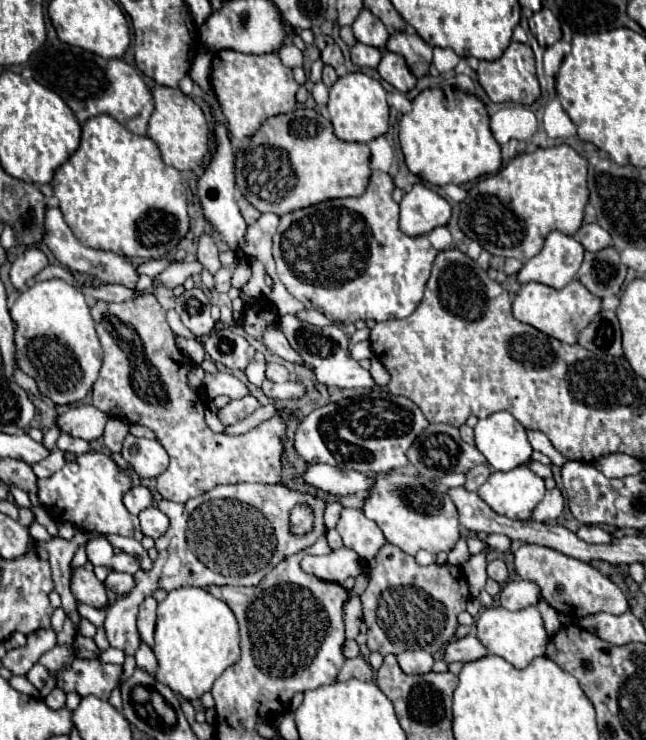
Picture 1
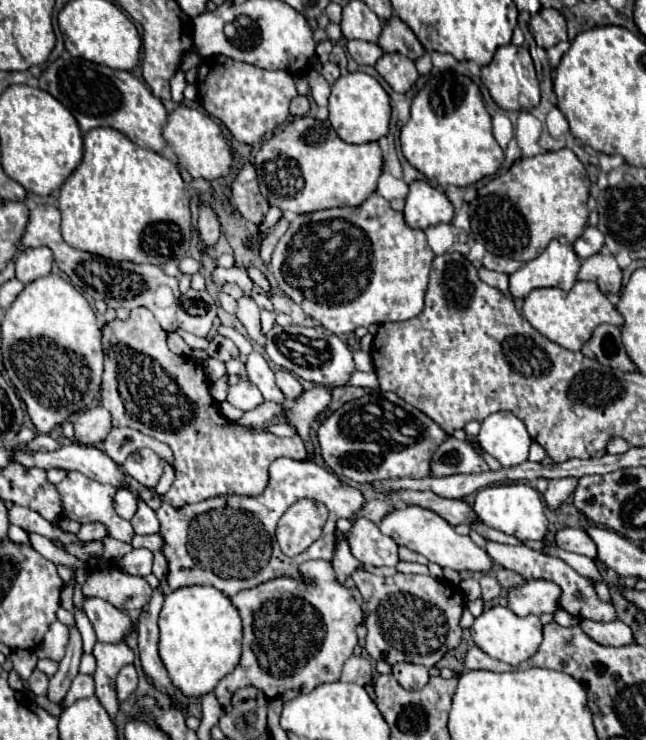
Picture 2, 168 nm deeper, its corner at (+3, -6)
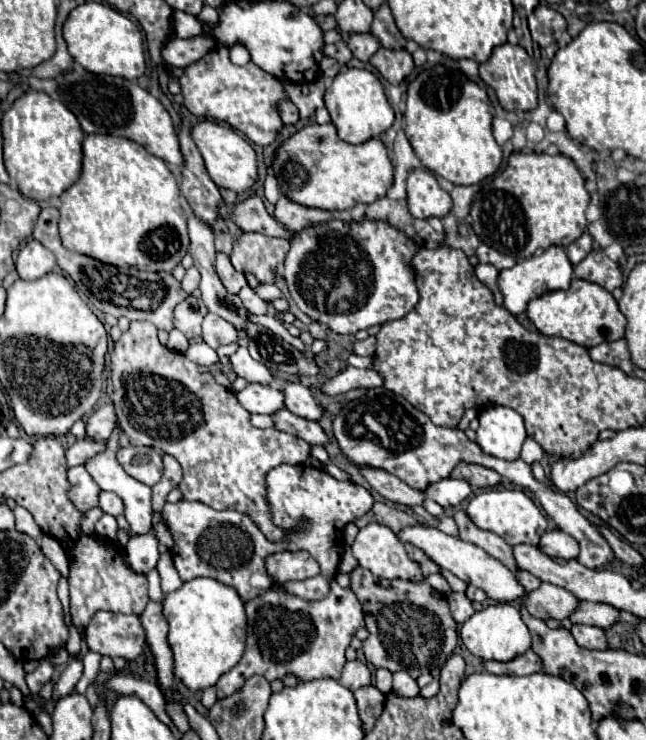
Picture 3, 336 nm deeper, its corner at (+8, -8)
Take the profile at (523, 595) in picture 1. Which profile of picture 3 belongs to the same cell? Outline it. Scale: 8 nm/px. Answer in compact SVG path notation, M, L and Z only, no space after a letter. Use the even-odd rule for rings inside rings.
M541 583L541 587L531 591L523 603L533 617L557 621L569 617L579 607L579 599L571 591L553 583Z

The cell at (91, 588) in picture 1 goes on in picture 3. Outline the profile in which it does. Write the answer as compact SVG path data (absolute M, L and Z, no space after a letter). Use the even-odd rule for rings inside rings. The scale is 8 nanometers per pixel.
M97 611L85 629L87 647L99 655L137 659L145 651L145 631L137 615Z

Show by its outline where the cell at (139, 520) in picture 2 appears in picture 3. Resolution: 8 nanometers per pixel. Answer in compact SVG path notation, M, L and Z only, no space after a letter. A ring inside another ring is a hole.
M115 429L115 433L111 435L109 443L107 443L107 449L99 455L95 455L93 459L89 459L85 463L87 471L91 473L91 477L97 481L97 485L103 489L103 491L113 491L117 493L121 499L123 499L123 505L125 505L125 519L131 527L133 533L141 535L141 533L147 533L151 529L151 517L153 517L153 507L151 507L151 487L147 487L145 483L129 477L123 467L117 463L115 459L115 451L119 447L119 429Z

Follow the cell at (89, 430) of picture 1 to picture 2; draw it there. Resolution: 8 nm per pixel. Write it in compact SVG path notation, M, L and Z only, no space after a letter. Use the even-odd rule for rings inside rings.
M104 407L86 409L74 421L74 437L82 445L98 445L104 441L110 427L110 413Z

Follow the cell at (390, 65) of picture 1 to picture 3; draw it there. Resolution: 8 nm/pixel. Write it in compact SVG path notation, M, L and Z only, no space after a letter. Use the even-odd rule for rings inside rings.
M379 47L379 51L369 61L391 85L399 85L413 71L413 57L407 49L387 49Z

